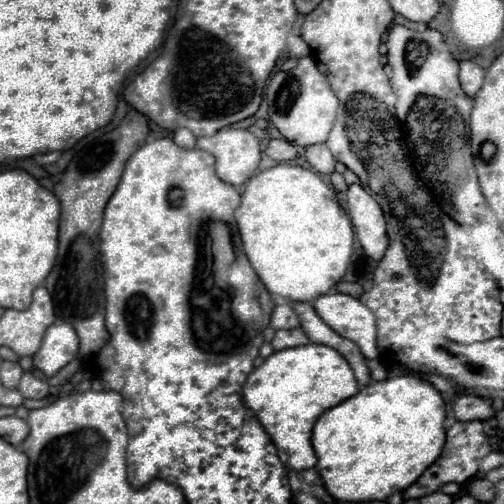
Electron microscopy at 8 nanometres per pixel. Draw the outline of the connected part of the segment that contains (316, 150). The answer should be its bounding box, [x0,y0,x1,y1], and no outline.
[304,144,336,174]

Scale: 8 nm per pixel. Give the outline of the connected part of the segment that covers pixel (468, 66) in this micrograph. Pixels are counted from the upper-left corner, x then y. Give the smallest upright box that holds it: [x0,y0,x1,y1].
[460,62,484,96]

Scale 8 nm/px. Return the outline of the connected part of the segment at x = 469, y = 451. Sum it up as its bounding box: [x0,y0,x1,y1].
[404,420,490,500]

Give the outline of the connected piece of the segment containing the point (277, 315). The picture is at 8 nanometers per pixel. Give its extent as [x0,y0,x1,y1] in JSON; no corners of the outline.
[270,304,300,330]

